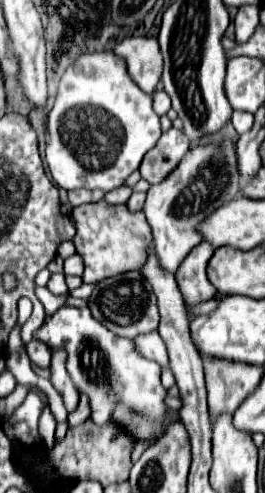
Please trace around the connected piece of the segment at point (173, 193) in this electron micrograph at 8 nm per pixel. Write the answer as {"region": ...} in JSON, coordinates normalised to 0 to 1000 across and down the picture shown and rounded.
{"region":[[[838,284],[830,292],[732,296],[702,308],[679,333],[604,369],[566,377],[543,414],[543,434],[574,462],[581,507],[604,523],[604,540],[634,552],[664,552],[694,519],[755,495],[740,458],[815,422],[906,398],[906,353],[891,333],[891,296],[875,284]]]}

